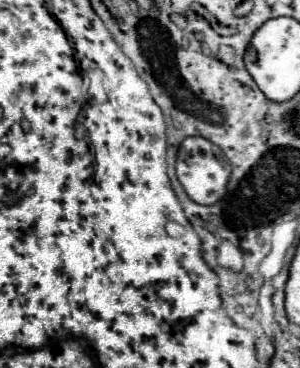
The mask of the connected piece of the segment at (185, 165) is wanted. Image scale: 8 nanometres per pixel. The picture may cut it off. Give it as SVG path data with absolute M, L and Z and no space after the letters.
M195 136L195 138L185 138L179 147L176 175L179 182L183 184L187 196L193 202L211 206L211 204L219 202L227 192L227 182L231 176L231 164L225 158L225 154L221 152L221 148L217 148L215 144L211 144L209 140L201 138L201 136Z

